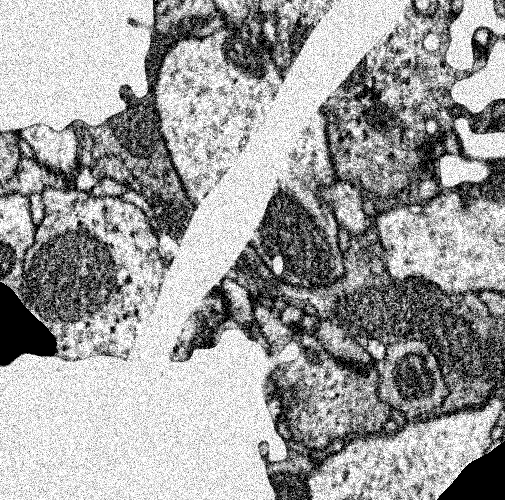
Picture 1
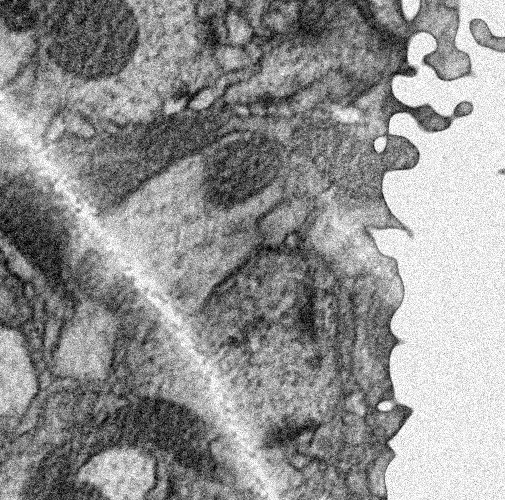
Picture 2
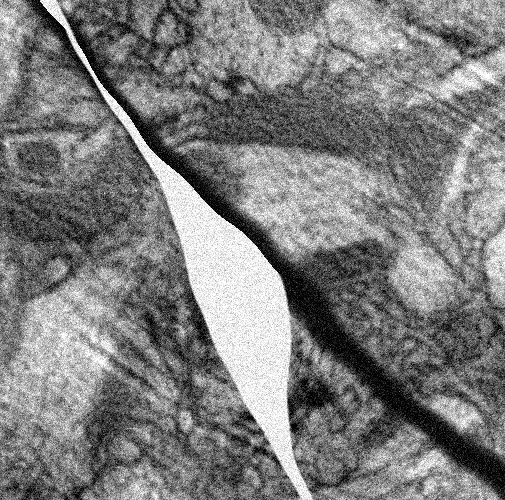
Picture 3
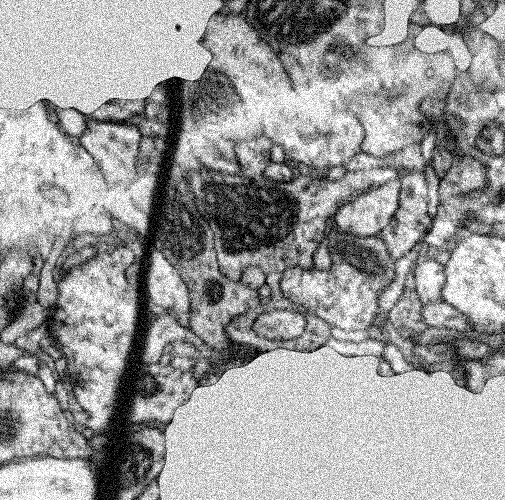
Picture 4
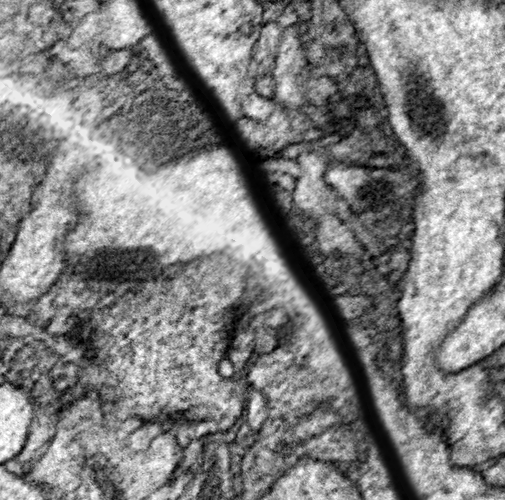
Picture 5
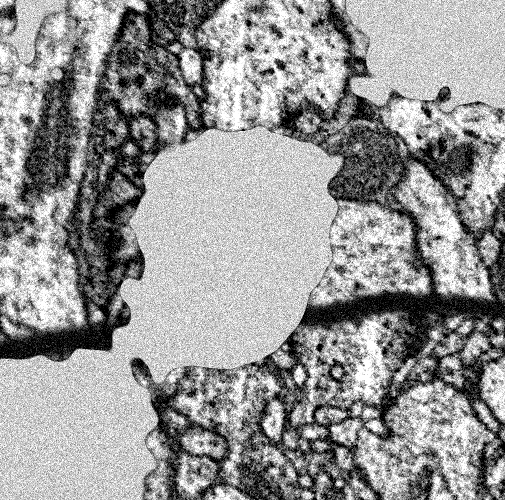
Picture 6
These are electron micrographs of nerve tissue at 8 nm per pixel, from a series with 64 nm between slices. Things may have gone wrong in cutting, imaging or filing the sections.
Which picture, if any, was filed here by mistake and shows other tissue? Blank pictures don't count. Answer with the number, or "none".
4

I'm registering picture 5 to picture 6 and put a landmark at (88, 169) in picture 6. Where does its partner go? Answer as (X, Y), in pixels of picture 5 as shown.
(388, 124)

